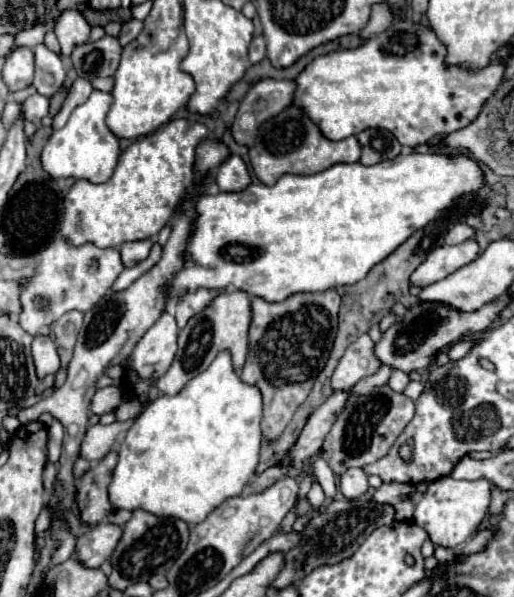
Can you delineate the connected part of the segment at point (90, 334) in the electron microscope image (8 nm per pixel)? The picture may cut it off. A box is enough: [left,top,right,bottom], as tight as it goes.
[18,197,196,563]

